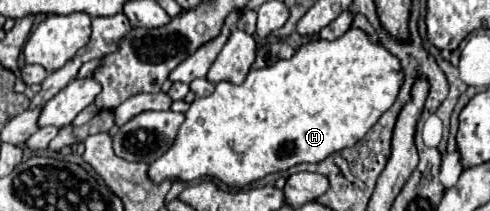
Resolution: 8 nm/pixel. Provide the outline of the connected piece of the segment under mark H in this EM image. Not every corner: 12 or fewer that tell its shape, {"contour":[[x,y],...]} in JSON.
{"contour":[[357,28],[219,82],[153,184],[231,188],[355,146],[403,84]]}

